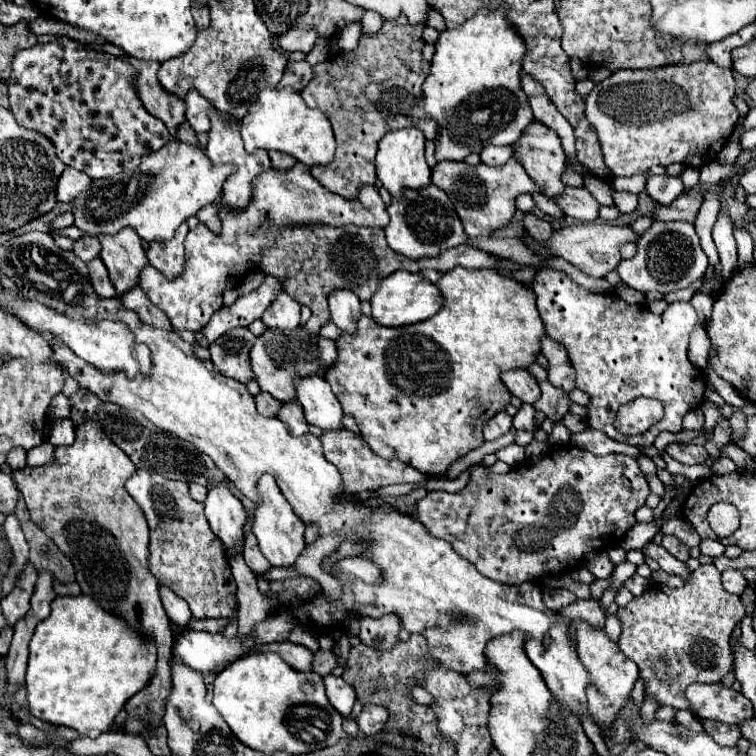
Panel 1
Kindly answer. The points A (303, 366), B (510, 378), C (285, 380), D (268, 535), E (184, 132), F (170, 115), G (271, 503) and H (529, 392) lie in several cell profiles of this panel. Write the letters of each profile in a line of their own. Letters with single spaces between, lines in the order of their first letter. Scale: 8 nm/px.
A C
B H
D G
E
F

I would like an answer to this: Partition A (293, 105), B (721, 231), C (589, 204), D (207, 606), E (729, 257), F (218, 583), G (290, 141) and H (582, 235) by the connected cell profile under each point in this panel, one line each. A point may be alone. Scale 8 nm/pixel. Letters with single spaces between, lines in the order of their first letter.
A G
B E
C
D F
H

